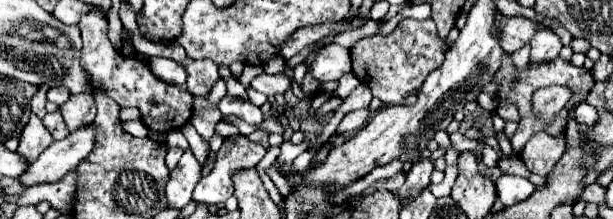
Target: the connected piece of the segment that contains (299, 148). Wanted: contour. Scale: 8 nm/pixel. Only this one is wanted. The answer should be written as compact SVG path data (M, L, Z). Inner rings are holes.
M290 141L283 142L283 162L292 163L296 157L309 148L307 141L294 145Z

